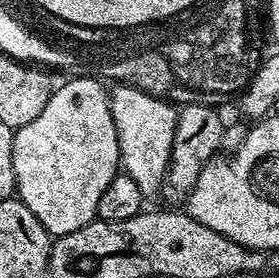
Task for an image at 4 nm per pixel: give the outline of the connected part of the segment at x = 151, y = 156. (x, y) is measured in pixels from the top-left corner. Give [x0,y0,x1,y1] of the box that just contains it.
[109,85,176,196]

